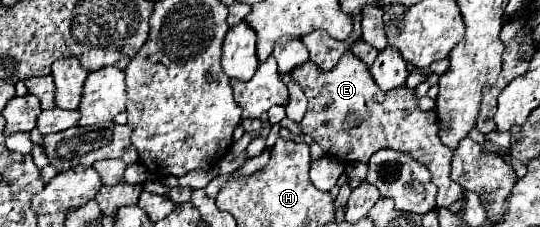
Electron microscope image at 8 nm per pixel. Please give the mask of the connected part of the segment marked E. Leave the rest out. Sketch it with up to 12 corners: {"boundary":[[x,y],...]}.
{"boundary":[[351,51],[331,71],[293,69],[299,127],[327,155],[379,149],[431,171],[437,207],[467,203],[453,153],[413,89],[377,89]]}

